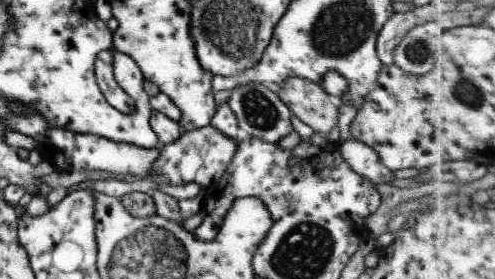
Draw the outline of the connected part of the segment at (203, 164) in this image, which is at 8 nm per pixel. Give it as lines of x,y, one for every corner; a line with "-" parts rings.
210,125
191,131
181,131
179,137
171,143
159,146
159,156
155,158
151,171
153,183
163,185
181,185
183,183
197,183
205,186
215,182
227,169
227,164
235,156
237,139
221,135

